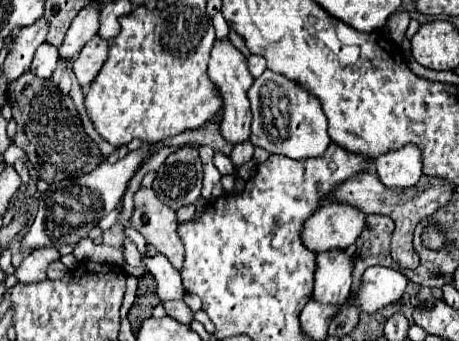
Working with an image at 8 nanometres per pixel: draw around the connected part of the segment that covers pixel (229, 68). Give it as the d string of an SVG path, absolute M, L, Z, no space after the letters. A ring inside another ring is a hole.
M229 39L215 41L215 45L211 49L211 59L209 59L209 77L219 87L219 93L223 99L223 115L221 115L223 137L231 143L241 143L241 141L249 139L251 109L249 109L247 91L249 91L249 85L253 83L253 75L247 69L245 55L237 47L233 47L233 43Z

